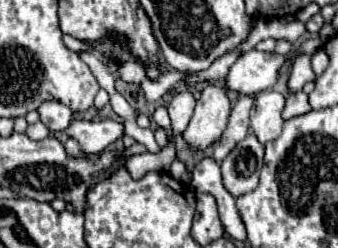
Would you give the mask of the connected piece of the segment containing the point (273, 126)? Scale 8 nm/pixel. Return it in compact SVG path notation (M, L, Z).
M262 91L254 97L254 105L250 109L250 131L258 137L262 145L274 141L282 131L282 107L284 95L276 91Z

